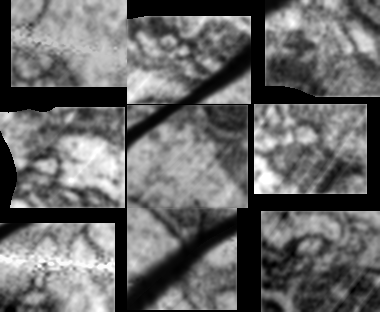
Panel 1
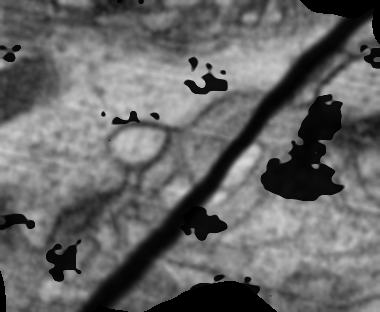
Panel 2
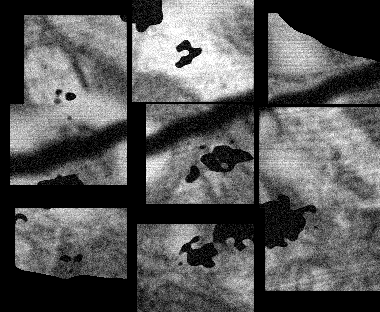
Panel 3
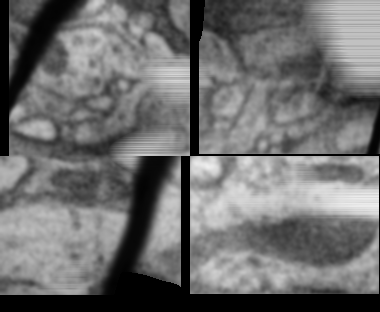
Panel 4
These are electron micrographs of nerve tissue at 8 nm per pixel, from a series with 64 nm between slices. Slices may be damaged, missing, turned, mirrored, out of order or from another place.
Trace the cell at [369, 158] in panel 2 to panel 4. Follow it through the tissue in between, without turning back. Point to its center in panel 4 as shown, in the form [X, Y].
[225, 101]

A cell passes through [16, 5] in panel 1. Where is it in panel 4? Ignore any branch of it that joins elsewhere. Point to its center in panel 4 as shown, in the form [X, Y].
[197, 163]

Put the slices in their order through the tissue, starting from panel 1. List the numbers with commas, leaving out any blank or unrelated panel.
1, 2, 3, 4

